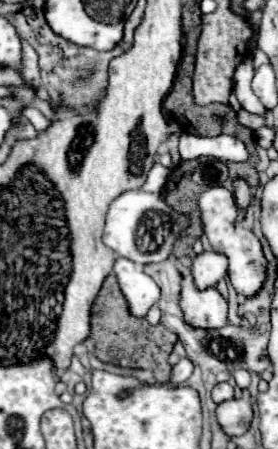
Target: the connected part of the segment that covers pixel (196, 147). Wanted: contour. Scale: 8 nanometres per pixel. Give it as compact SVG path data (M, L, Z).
M182 133L180 135L180 157L184 161L198 159L198 157L214 157L220 161L246 161L248 151L244 143L230 135L218 137L200 137Z

